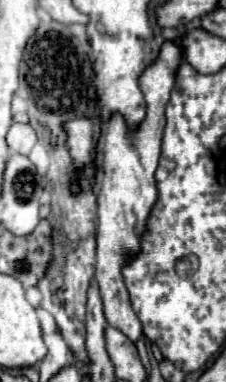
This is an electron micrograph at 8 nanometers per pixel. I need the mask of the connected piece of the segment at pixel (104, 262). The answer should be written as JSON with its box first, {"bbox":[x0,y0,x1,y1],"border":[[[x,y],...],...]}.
{"bbox":[96,42,182,342],"border":[[[164,42],[158,54],[158,60],[144,70],[140,76],[140,86],[146,96],[146,118],[136,132],[130,132],[122,116],[114,116],[106,126],[106,146],[104,146],[104,176],[100,180],[98,192],[98,262],[96,262],[96,280],[100,284],[100,296],[104,300],[104,316],[110,326],[124,332],[132,342],[144,336],[142,324],[136,318],[130,302],[130,294],[124,284],[122,268],[124,264],[140,252],[140,236],[148,230],[148,216],[152,204],[156,204],[156,164],[160,160],[160,144],[164,130],[164,108],[174,86],[174,74],[182,62],[182,50]]]}

